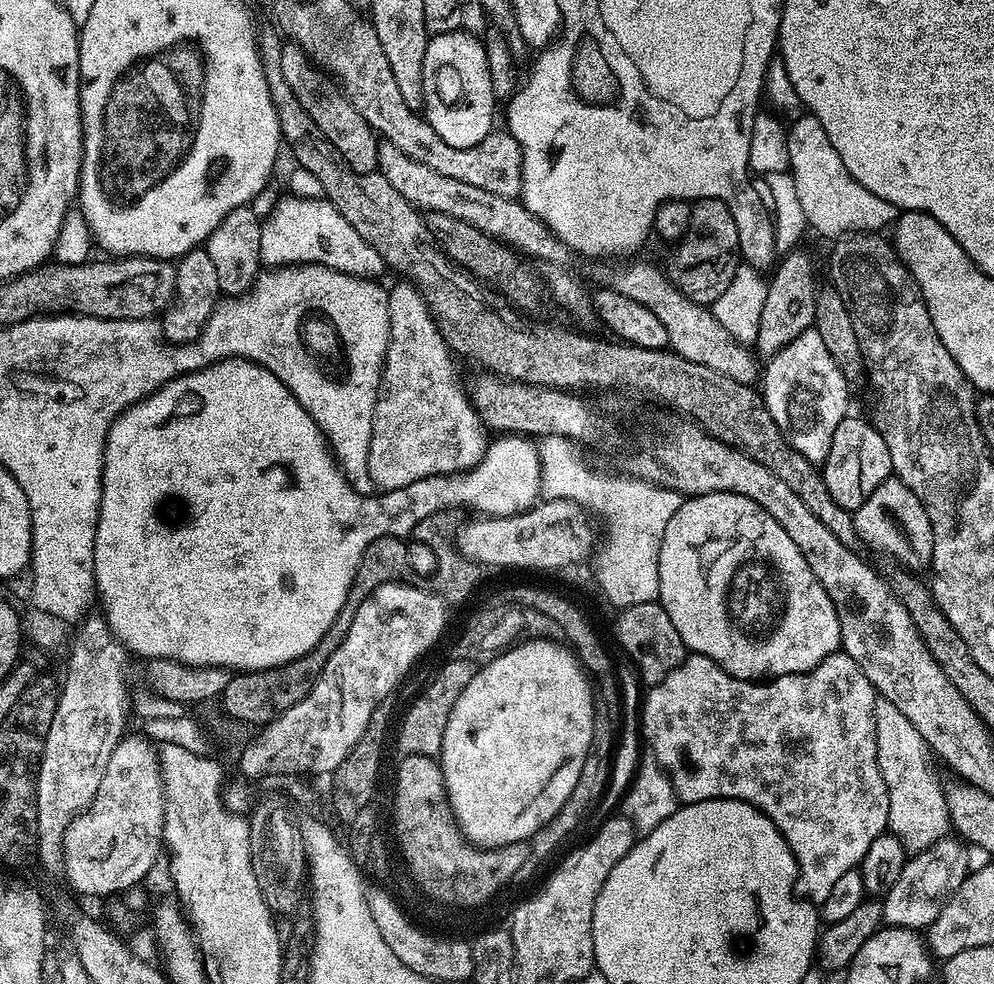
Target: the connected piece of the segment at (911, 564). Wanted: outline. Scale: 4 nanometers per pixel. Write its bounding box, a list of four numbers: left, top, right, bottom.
[852,478,934,570]

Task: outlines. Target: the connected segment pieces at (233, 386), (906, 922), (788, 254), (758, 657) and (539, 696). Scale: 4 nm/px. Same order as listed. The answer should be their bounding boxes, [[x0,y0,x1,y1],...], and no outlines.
[[94,358,540,673],[882,838,969,929],[754,246,816,358],[658,492,840,681],[438,638,598,848]]

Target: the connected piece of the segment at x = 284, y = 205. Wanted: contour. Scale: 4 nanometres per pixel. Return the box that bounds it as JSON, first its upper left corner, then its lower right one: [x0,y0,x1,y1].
[260,195,386,280]

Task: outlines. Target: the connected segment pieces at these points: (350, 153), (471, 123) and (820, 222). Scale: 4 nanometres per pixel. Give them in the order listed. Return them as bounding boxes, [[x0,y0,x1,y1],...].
[[282,42,380,174],[422,34,498,148],[787,114,898,238]]

